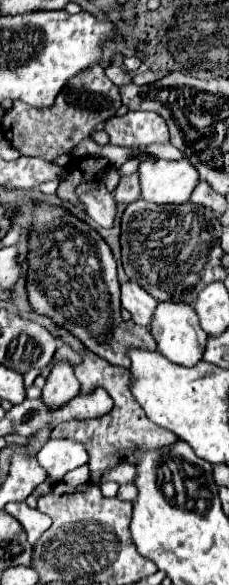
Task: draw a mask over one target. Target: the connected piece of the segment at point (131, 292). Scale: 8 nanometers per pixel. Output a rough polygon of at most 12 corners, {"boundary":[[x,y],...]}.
{"boundary":[[137,282],[121,286],[131,320],[149,328],[157,300]]}

